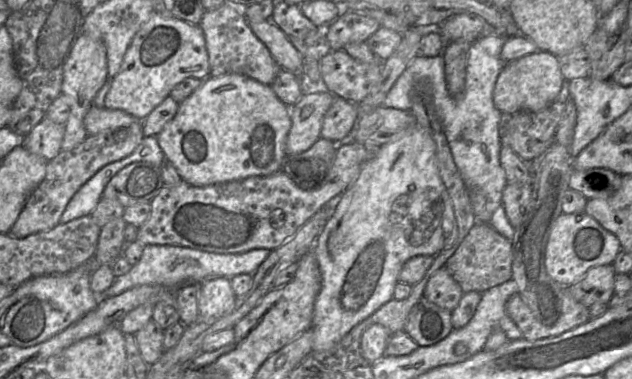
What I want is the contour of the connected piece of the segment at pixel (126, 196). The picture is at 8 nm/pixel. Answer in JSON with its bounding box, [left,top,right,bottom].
[103,162,164,208]

